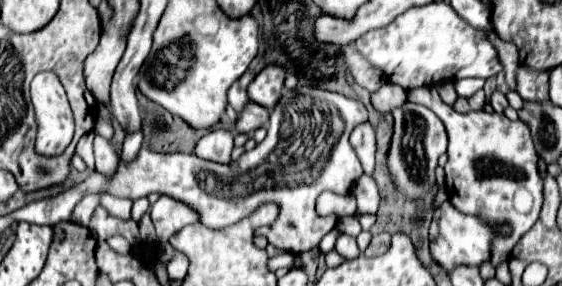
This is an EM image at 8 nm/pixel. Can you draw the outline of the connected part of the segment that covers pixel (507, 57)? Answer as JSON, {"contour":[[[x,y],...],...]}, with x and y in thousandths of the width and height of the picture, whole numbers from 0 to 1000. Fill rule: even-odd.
{"contour":[[[867,105],[867,140],[877,154],[877,168],[888,189],[888,210],[895,224],[895,252],[899,252],[899,287],[907,315],[916,318],[920,273],[920,238],[923,238],[923,196],[920,196],[920,168],[909,147],[891,140],[877,105]]]}

